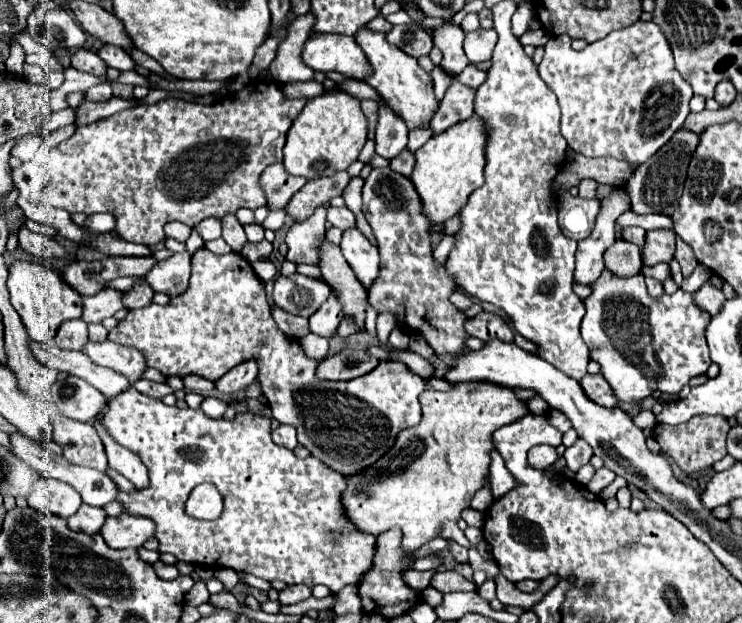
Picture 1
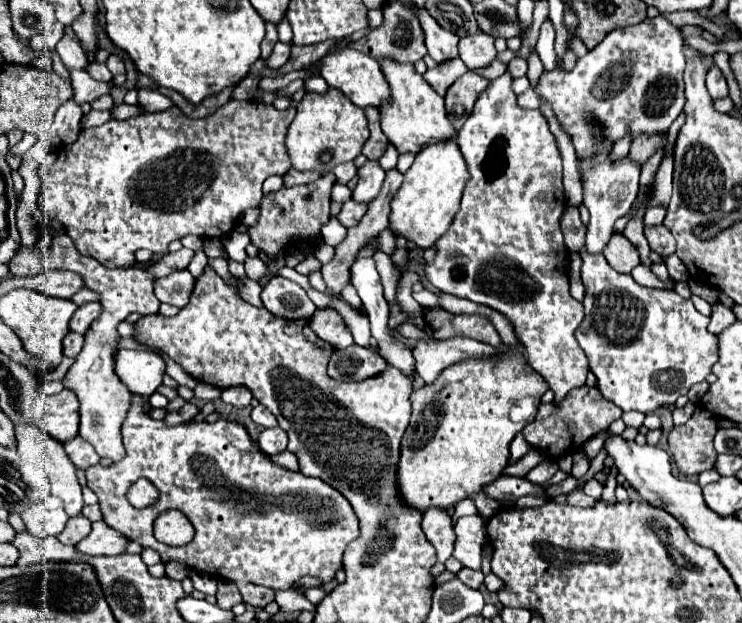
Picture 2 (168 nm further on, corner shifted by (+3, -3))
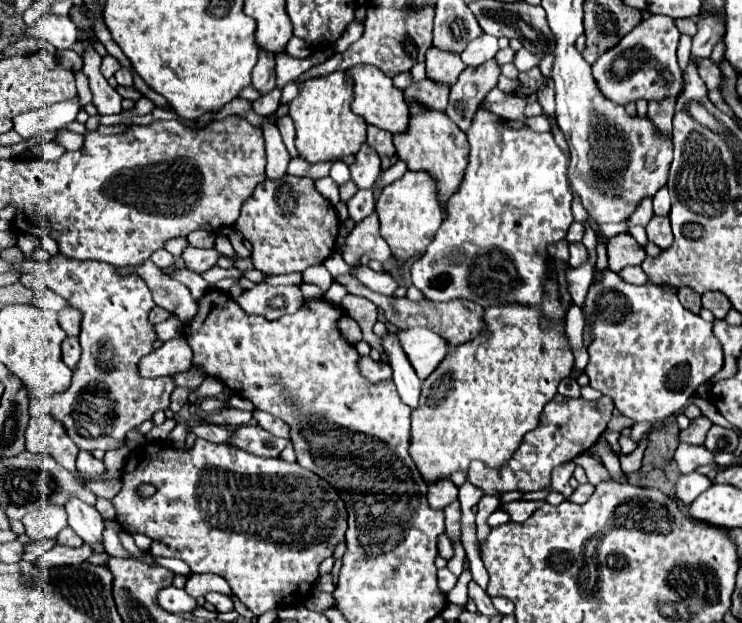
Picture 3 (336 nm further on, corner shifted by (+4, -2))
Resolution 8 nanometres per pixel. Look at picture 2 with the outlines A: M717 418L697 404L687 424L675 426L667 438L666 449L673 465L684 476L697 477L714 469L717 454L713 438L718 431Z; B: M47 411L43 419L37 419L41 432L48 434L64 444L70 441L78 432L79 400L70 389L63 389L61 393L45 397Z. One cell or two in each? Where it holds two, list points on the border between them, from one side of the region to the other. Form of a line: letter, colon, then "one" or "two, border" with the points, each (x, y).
A: one
B: one

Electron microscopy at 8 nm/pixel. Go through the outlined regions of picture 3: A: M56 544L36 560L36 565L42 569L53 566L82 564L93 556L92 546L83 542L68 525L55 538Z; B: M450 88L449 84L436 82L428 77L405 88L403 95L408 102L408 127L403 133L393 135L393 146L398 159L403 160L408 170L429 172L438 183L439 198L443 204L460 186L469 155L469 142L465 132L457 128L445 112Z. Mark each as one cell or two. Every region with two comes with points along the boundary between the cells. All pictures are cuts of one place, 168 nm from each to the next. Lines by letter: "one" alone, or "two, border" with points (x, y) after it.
A: two, border (84, 543), (78, 546), (56, 544)
B: two, border (408, 102), (416, 100), (432, 109), (444, 111)

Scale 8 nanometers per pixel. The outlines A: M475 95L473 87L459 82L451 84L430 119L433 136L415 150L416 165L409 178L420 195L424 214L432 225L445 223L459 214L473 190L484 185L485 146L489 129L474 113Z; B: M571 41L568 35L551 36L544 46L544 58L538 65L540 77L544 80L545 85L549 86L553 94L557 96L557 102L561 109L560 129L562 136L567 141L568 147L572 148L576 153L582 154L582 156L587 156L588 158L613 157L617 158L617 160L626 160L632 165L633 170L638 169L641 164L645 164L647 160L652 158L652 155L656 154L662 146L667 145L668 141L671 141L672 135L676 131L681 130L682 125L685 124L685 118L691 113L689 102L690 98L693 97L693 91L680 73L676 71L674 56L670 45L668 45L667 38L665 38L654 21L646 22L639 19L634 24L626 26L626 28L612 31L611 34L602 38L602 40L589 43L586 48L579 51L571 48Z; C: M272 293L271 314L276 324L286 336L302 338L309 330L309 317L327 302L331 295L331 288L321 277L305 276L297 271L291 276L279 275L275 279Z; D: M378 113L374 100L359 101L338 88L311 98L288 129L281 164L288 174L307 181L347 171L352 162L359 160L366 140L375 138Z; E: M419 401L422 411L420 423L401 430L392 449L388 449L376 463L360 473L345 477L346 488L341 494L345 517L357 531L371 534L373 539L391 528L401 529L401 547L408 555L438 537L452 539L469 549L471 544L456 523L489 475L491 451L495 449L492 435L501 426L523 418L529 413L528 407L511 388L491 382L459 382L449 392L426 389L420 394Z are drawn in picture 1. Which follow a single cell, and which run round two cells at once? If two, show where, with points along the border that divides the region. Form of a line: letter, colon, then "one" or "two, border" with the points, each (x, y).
A: two, border (473, 113), (453, 125), (433, 135)
B: one
C: two, border (272, 304), (290, 313), (308, 319)
D: two, border (360, 101), (360, 109), (366, 121), (367, 138)
E: one

